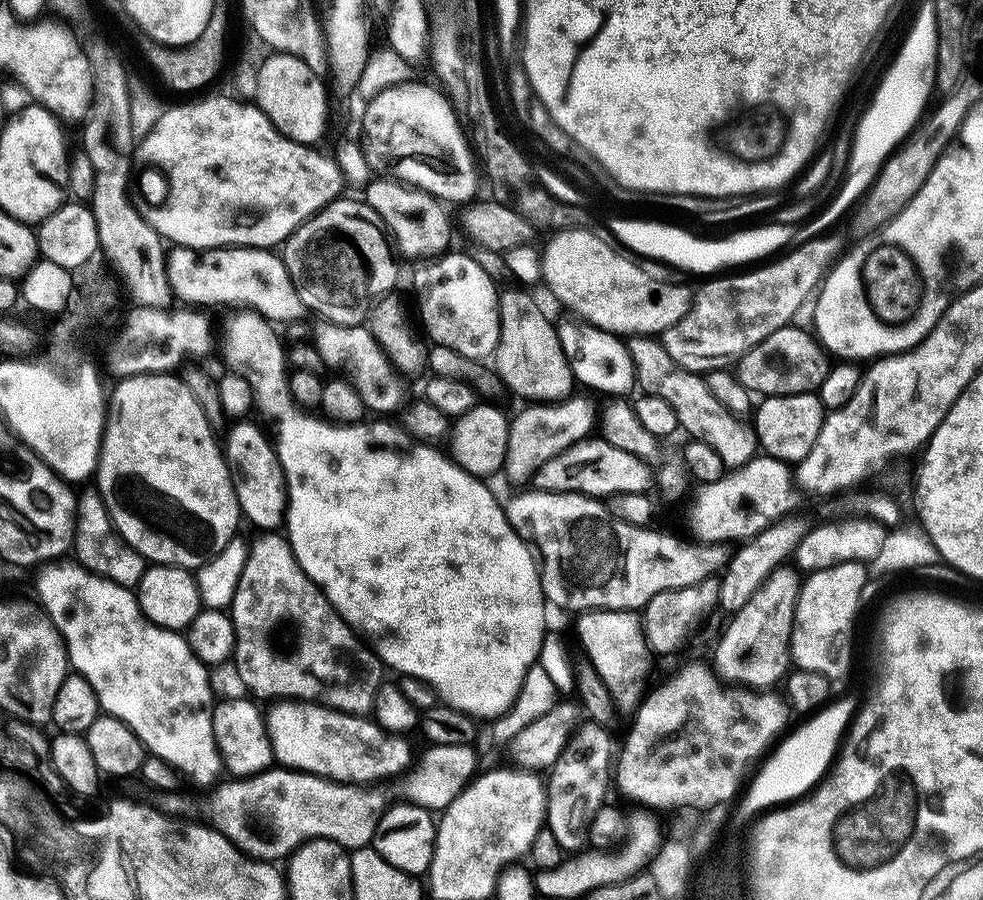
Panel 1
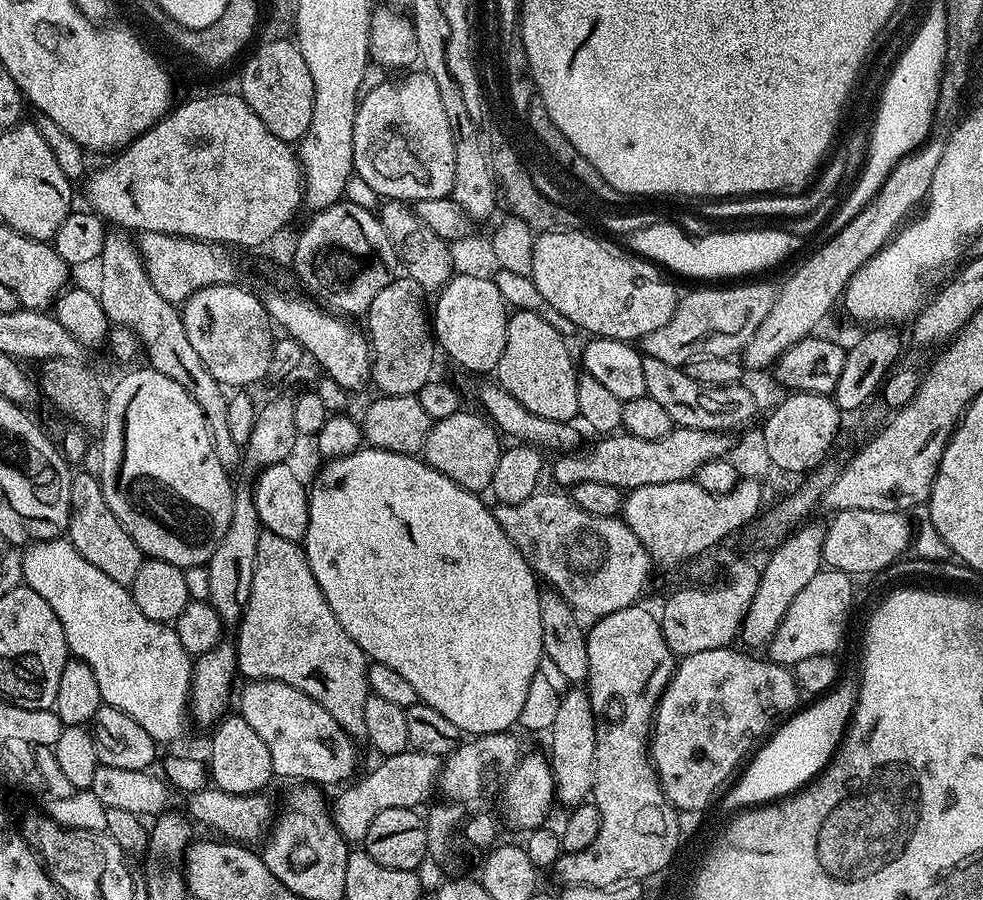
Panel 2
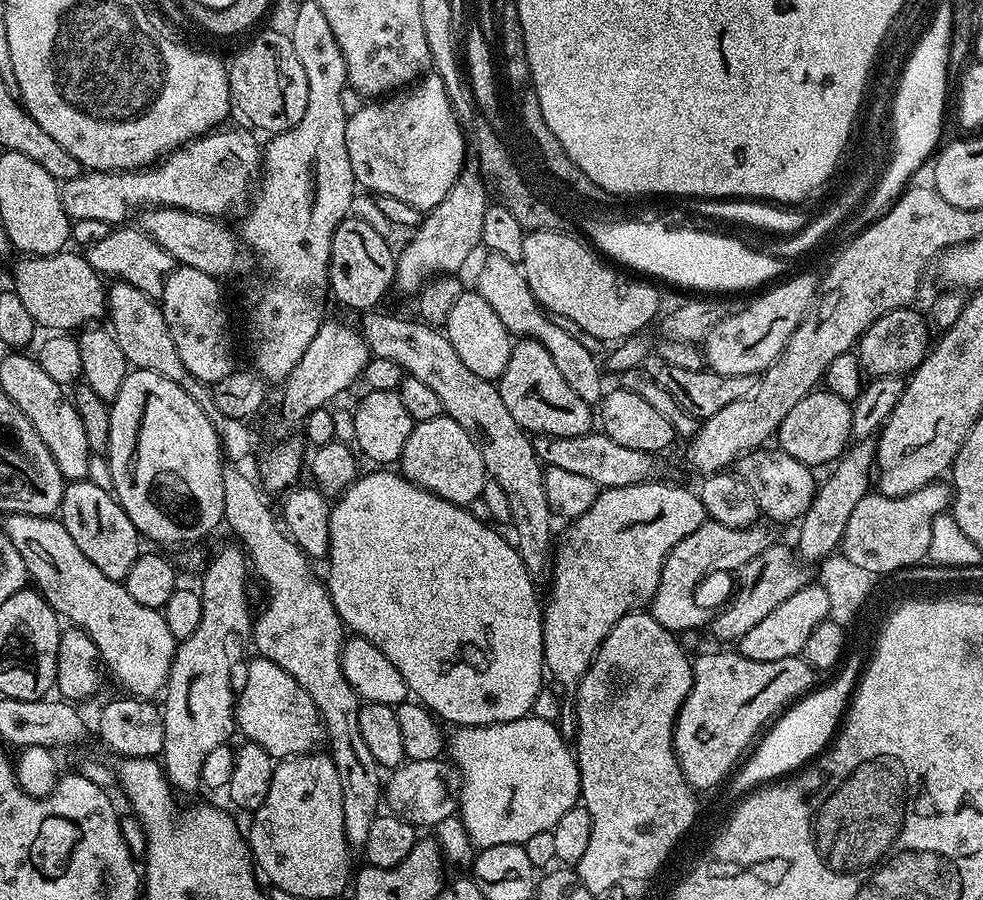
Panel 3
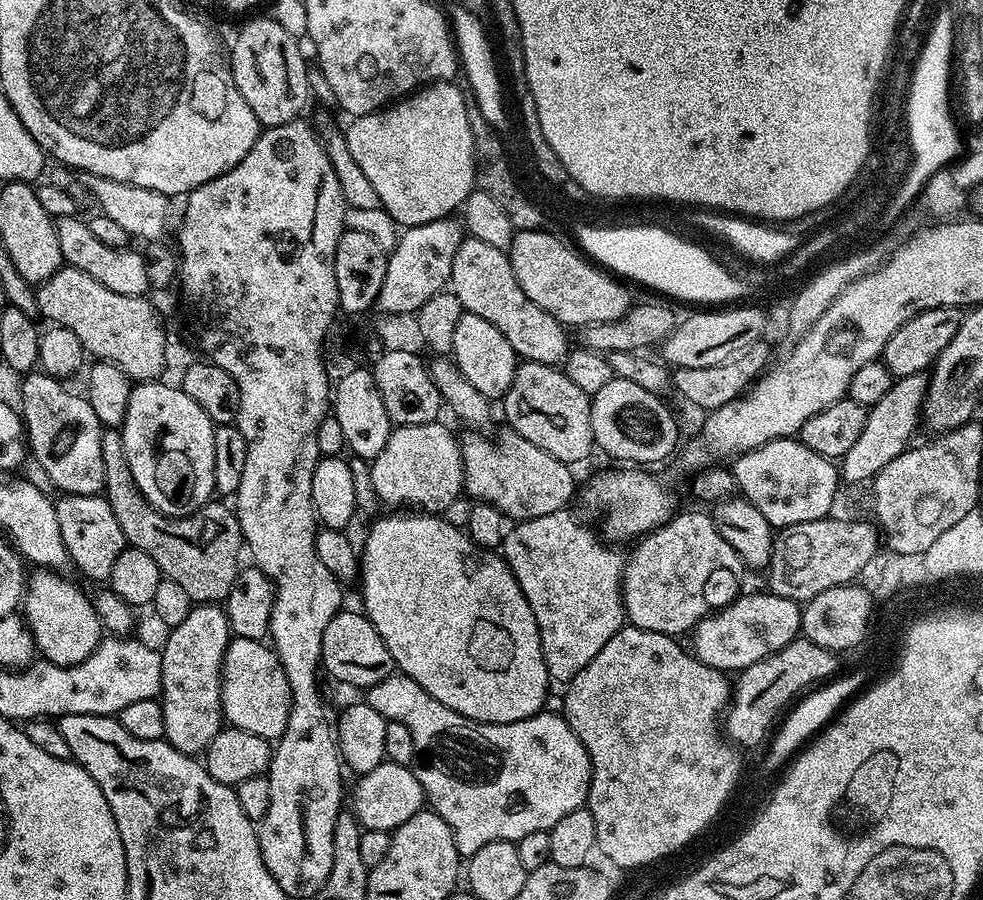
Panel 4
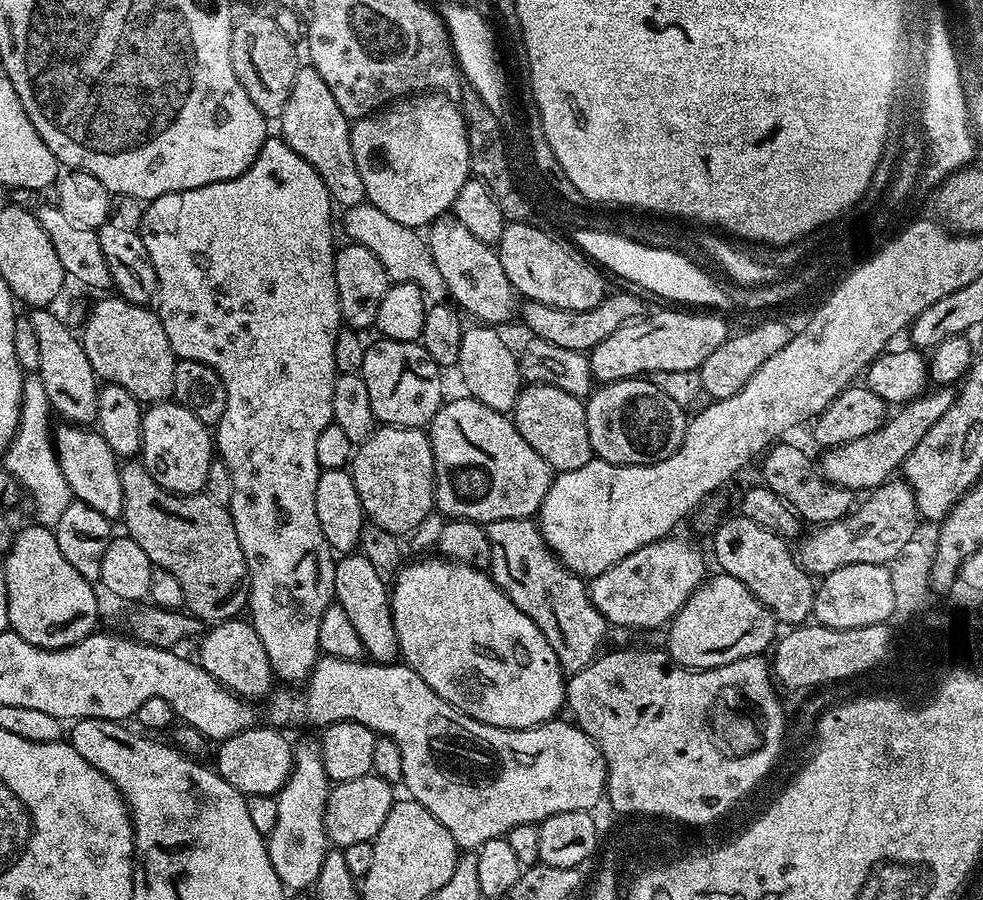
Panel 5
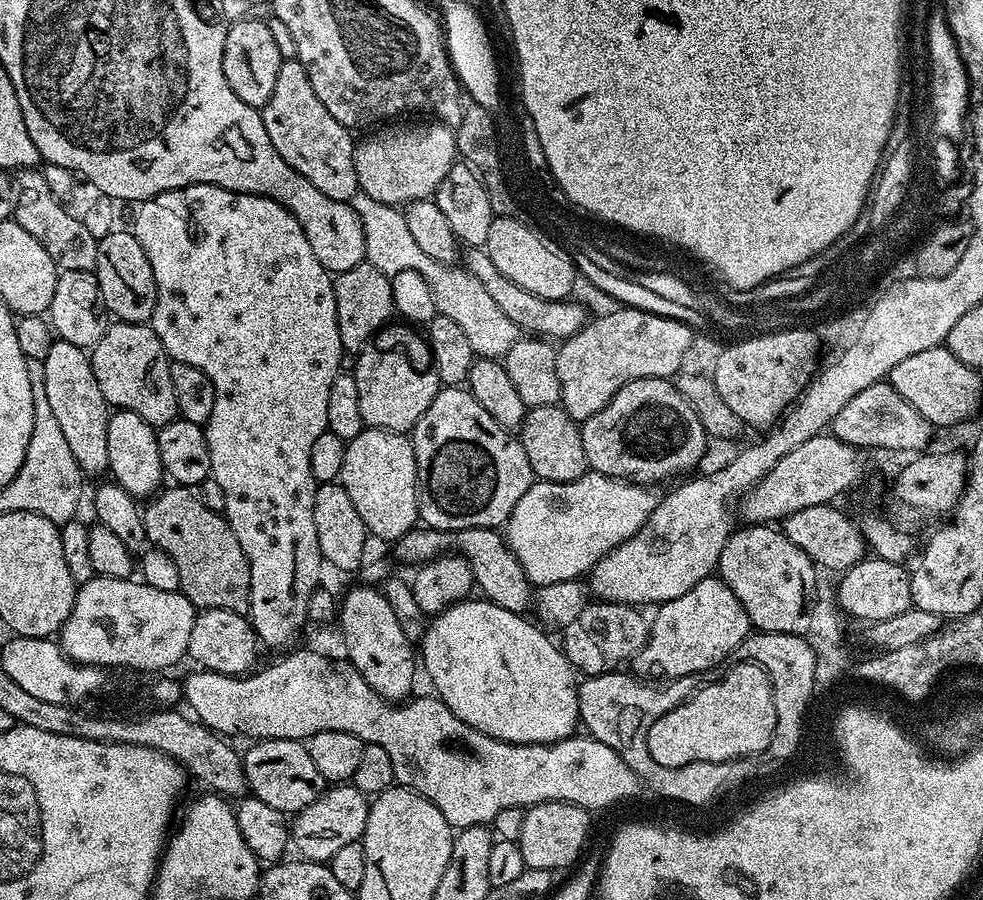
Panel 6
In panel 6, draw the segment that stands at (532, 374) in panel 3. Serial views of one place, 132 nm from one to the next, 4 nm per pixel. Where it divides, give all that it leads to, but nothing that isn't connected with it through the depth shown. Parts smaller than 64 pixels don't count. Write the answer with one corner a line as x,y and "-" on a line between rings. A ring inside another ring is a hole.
559,403
527,409
518,435
526,450
526,458
530,458
532,474
536,480
574,482
589,471
586,450
582,450
580,424
570,419

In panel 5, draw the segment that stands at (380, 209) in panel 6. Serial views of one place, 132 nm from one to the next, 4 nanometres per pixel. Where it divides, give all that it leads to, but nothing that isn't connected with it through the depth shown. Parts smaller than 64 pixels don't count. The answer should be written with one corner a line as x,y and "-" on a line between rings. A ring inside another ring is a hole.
367,202
343,209
342,215
347,239
358,246
366,246
366,250
370,250
370,254
374,254
374,258
382,262
389,281
416,284
432,302
443,301
448,296
442,274
438,274
438,266
434,266
425,237
417,229
394,222
389,215
378,210
378,206

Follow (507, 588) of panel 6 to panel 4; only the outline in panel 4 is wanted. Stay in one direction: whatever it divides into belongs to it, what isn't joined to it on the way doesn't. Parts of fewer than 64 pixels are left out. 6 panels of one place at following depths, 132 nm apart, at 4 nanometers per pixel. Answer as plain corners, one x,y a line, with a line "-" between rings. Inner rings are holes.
559,508
554,514
542,514
542,518
519,521
512,526
516,528
509,527
505,531
502,545
504,561
510,566
518,586
522,586
522,594
526,594
526,602
530,602
530,610
534,610
534,618
540,627
546,670
560,686
573,680
593,660
598,650
602,650
602,646
606,646
606,642
610,642
610,638
614,638
614,634
618,634
618,630
626,624
621,592
625,553
616,549
619,547
605,543
598,532
596,537
594,529
587,528
570,513
568,508

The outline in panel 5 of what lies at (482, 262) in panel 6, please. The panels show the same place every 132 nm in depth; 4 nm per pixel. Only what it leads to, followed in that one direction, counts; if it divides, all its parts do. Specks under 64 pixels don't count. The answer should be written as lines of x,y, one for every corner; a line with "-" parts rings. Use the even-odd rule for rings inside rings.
609,291
604,300
590,310
562,310
554,306
546,306
542,302
524,300
519,305
518,316
524,319
524,324
533,337
552,342
556,346
562,346
563,349
587,354
594,346
598,346
598,342
602,342
602,338
610,338
610,334
614,334
614,330
618,330
623,324
629,324
631,320
639,320
645,315
646,308
643,302
635,296
637,295
635,291
632,292

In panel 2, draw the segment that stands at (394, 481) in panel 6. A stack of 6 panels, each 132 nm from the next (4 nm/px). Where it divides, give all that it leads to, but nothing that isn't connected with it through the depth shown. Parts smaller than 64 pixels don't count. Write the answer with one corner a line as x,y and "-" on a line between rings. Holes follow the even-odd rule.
461,410
450,414
450,418
435,421
426,434
422,459
434,466
434,470
446,474
446,478
458,482
458,486
480,494
483,488
485,491
492,487
494,469
502,451
502,436
487,416
476,412

